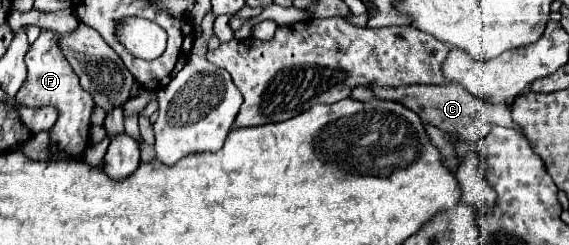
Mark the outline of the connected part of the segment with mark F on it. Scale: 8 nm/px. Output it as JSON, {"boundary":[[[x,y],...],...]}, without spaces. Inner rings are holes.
{"boundary":[[[42,29],[40,37],[30,45],[26,53],[28,77],[22,89],[16,95],[16,103],[20,107],[54,107],[58,111],[58,121],[48,131],[50,133],[50,147],[48,147],[48,161],[64,161],[64,159],[78,159],[88,147],[88,133],[90,133],[90,117],[94,111],[94,101],[78,83],[78,75],[70,67],[64,51],[60,49],[60,37],[54,31]]]}

